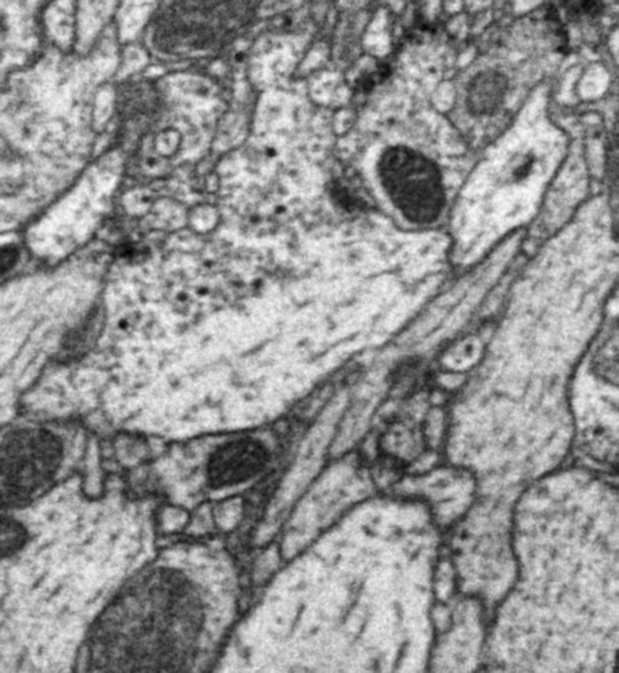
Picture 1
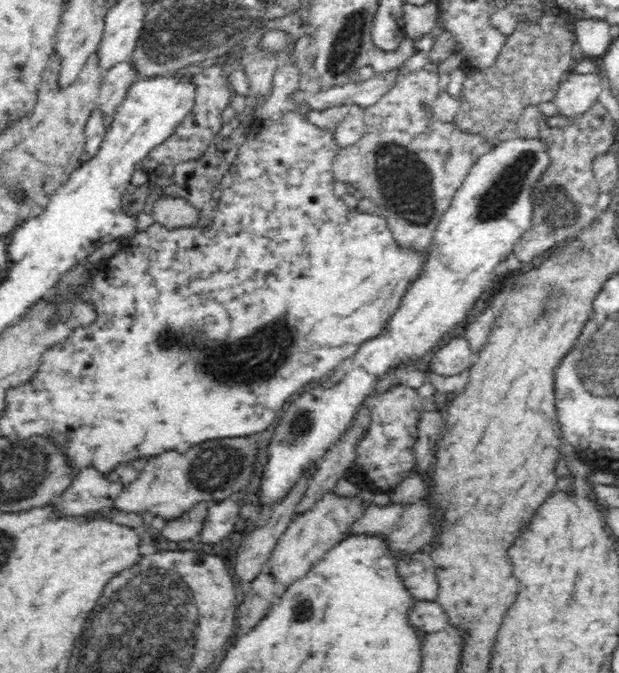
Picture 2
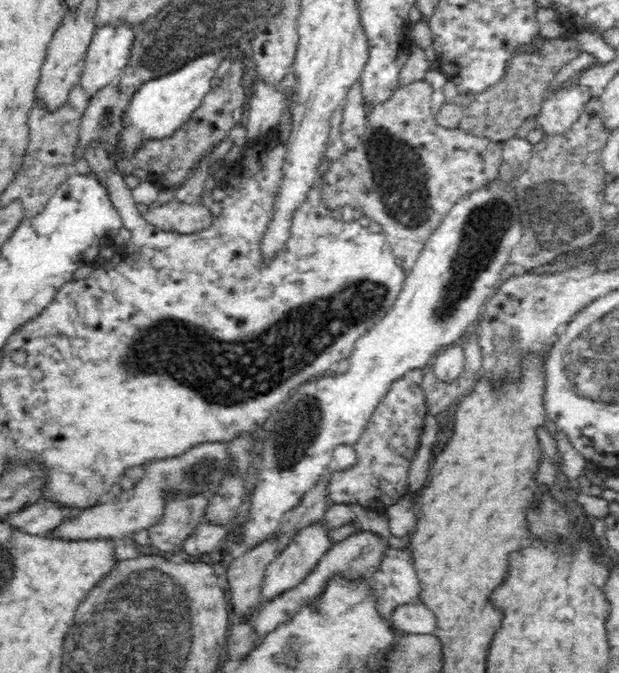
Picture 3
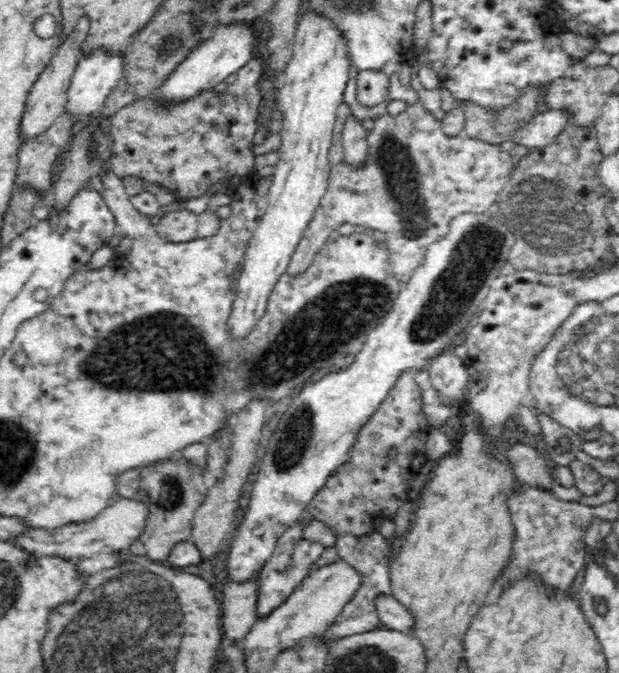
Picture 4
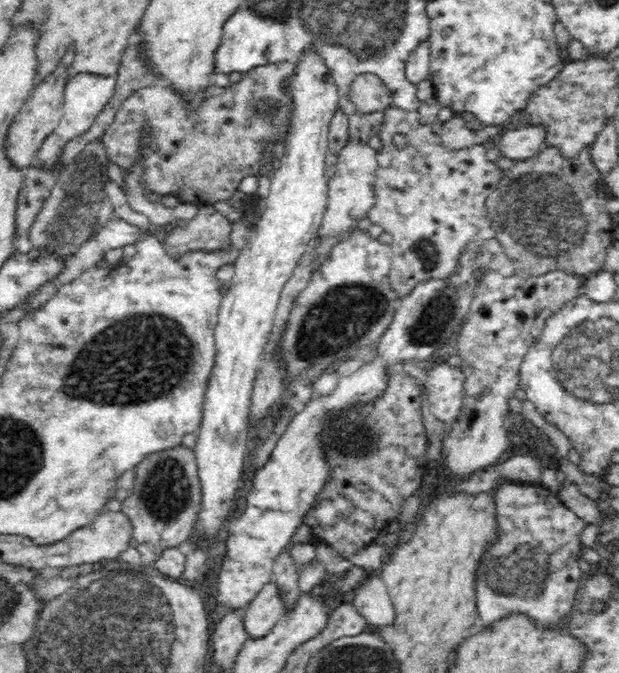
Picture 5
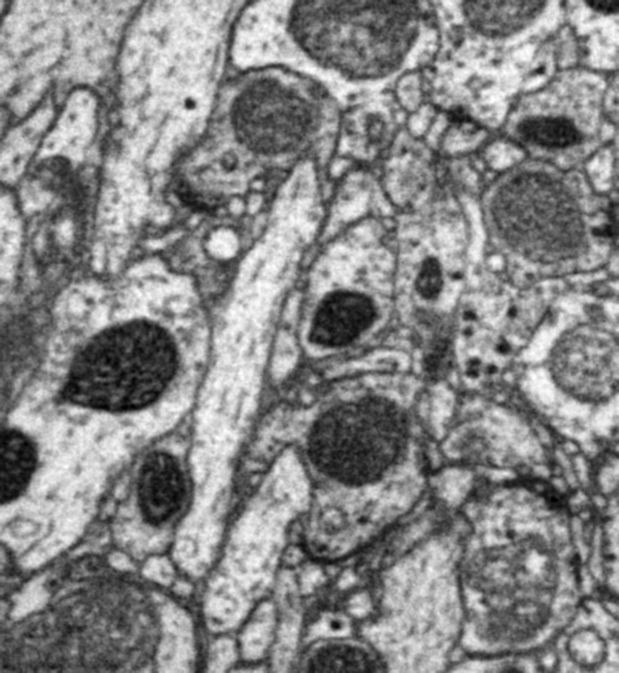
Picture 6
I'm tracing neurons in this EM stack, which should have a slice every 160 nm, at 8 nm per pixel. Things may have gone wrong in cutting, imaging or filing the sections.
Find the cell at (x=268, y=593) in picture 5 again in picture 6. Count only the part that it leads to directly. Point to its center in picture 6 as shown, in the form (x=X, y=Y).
(x=259, y=631)

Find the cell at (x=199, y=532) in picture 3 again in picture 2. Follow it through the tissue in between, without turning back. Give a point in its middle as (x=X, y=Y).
(x=221, y=519)

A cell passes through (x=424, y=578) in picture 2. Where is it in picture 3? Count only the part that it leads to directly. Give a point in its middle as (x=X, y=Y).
(x=396, y=584)

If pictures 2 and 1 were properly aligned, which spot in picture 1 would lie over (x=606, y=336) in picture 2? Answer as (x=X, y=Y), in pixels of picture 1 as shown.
(x=606, y=336)

